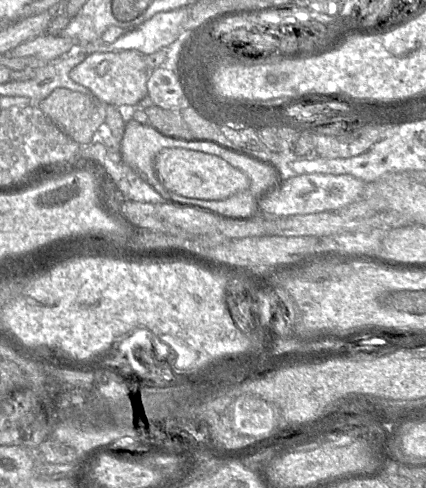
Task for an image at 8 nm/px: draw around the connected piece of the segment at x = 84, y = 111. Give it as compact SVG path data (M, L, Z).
M57 88L37 106L59 129L80 145L88 145L95 131L105 121L103 104L91 93Z

